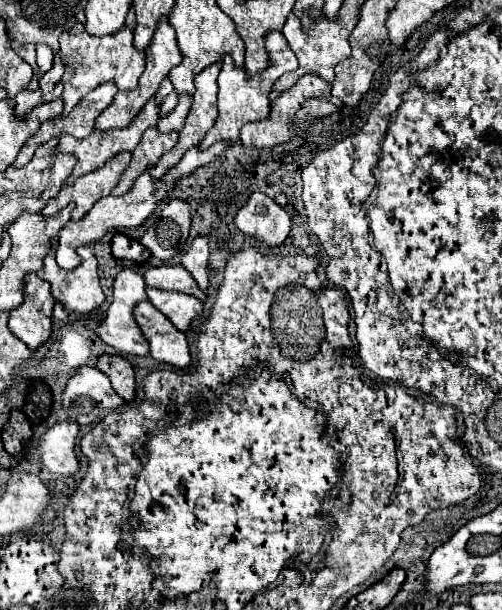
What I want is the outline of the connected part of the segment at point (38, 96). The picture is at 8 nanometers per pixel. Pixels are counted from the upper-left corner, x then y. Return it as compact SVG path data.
M23 90L23 92L17 94L17 98L13 98L13 102L15 102L15 108L13 108L15 118L23 120L33 108L37 108L39 104L45 102L45 96L43 96L41 90L35 90L35 92L31 92L31 90Z

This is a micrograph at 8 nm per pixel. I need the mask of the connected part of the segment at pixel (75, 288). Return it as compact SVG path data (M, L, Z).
M53 240L53 250L45 256L45 268L43 268L43 280L47 280L51 284L51 294L55 296L57 302L61 302L65 306L65 310L69 312L81 312L81 314L87 314L87 312L95 312L103 302L105 302L105 296L103 296L103 290L101 290L101 284L99 284L99 274L97 274L97 258L95 254L91 252L91 248L87 246L81 246L77 250L77 254L83 258L83 262L67 272L63 268L57 266L55 262L55 246L57 246L57 240Z

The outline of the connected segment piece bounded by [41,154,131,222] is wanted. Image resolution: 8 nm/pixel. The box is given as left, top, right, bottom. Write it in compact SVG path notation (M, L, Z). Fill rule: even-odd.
M117 154L103 168L95 170L95 174L87 174L87 176L77 178L73 184L65 184L61 188L59 196L55 200L51 200L49 206L41 214L53 216L55 212L59 212L65 206L69 206L71 202L75 202L73 222L81 220L99 198L111 194L115 182L119 182L123 170L129 166L129 160L131 160L131 154Z

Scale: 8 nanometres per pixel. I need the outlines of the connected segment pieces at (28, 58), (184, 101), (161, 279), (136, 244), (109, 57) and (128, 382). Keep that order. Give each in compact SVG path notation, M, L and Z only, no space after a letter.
M11 42L11 46L13 46L13 50L25 60L25 62L29 62L31 64L35 78L39 78L41 76L41 72L39 72L39 67L36 62L36 50L33 44L27 44L27 46L19 46L19 44L15 44L15 42Z
M188 94L178 95L178 104L175 109L160 118L157 122L157 128L160 132L180 131L185 123L185 118L189 113L192 104L192 97Z
M159 266L159 268L149 268L145 272L145 282L151 288L159 288L159 290L175 290L175 292L185 292L191 294L195 298L199 298L201 302L207 300L207 294L199 290L199 286L195 286L195 280L191 278L191 274L187 274L187 270L183 270L183 266Z
M117 234L113 238L111 250L113 250L115 258L119 258L119 260L131 260L131 262L137 262L137 264L145 264L151 258L151 252L145 246L141 246L139 240L127 238L123 234Z
M129 10L123 28L113 34L111 38L93 38L85 32L85 26L73 26L71 30L65 30L59 36L61 46L61 58L65 62L65 74L63 74L63 114L69 114L79 100L91 92L95 86L103 82L115 82L119 90L135 90L137 80L141 72L145 70L145 54L139 54L139 50L133 48L133 28L135 28L135 12Z
M103 354L97 362L97 368L109 376L113 390L125 402L131 402L135 398L135 372L133 372L133 366L125 358L121 358L117 354L113 354L113 356Z

